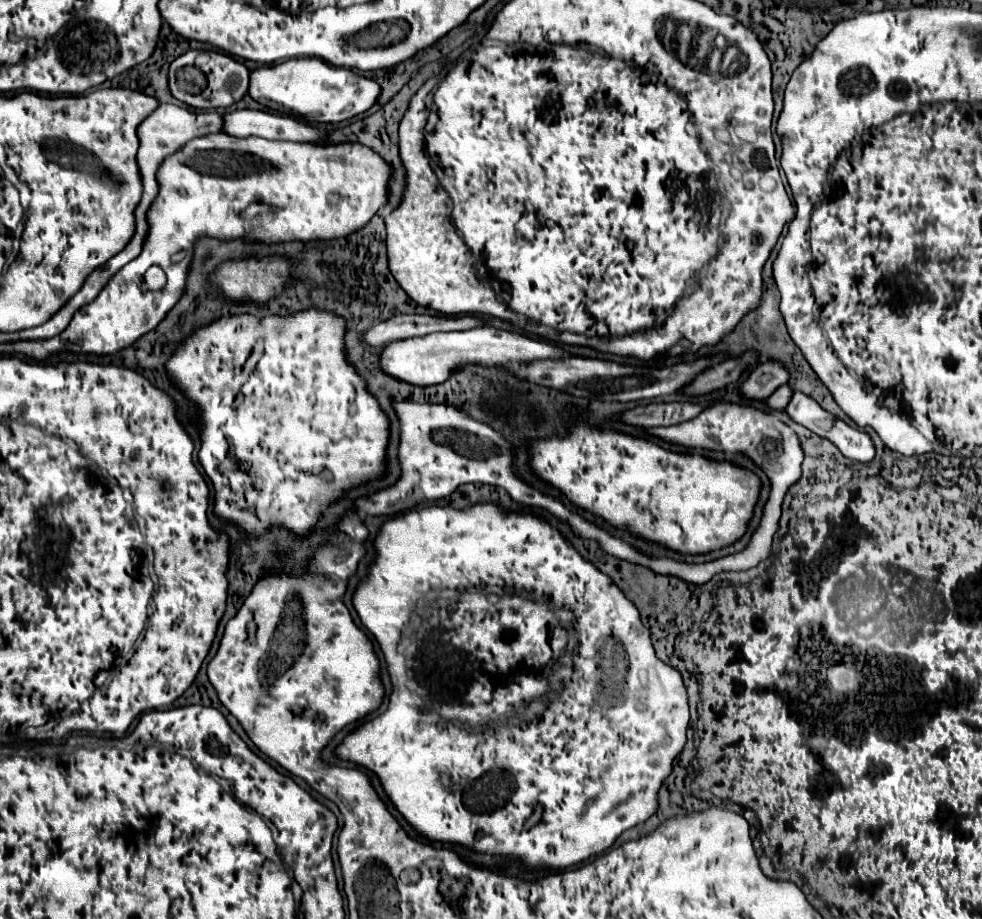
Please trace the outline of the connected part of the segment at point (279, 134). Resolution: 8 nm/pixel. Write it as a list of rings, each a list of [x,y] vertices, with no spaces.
[[[235,110],[223,114],[221,132],[229,136],[259,136],[265,140],[289,140],[289,142],[317,142],[319,130],[293,120],[291,116],[261,112],[261,110]]]

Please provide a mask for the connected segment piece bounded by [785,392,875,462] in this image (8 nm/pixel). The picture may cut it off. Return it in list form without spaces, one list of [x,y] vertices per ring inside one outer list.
[[[795,392],[785,406],[785,412],[791,420],[805,426],[819,438],[827,438],[829,442],[833,442],[845,458],[857,462],[873,460],[875,448],[871,438],[863,430],[851,428],[843,420],[825,412],[817,402],[809,400],[809,396],[801,396],[801,392]]]

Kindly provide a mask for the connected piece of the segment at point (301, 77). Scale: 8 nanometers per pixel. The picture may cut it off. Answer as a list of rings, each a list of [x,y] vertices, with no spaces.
[[[317,58],[287,60],[273,66],[263,66],[253,70],[249,76],[249,96],[255,102],[267,106],[267,102],[273,100],[295,114],[325,124],[337,124],[367,112],[377,102],[379,92],[381,88],[377,82],[359,76],[353,70],[333,68]]]

